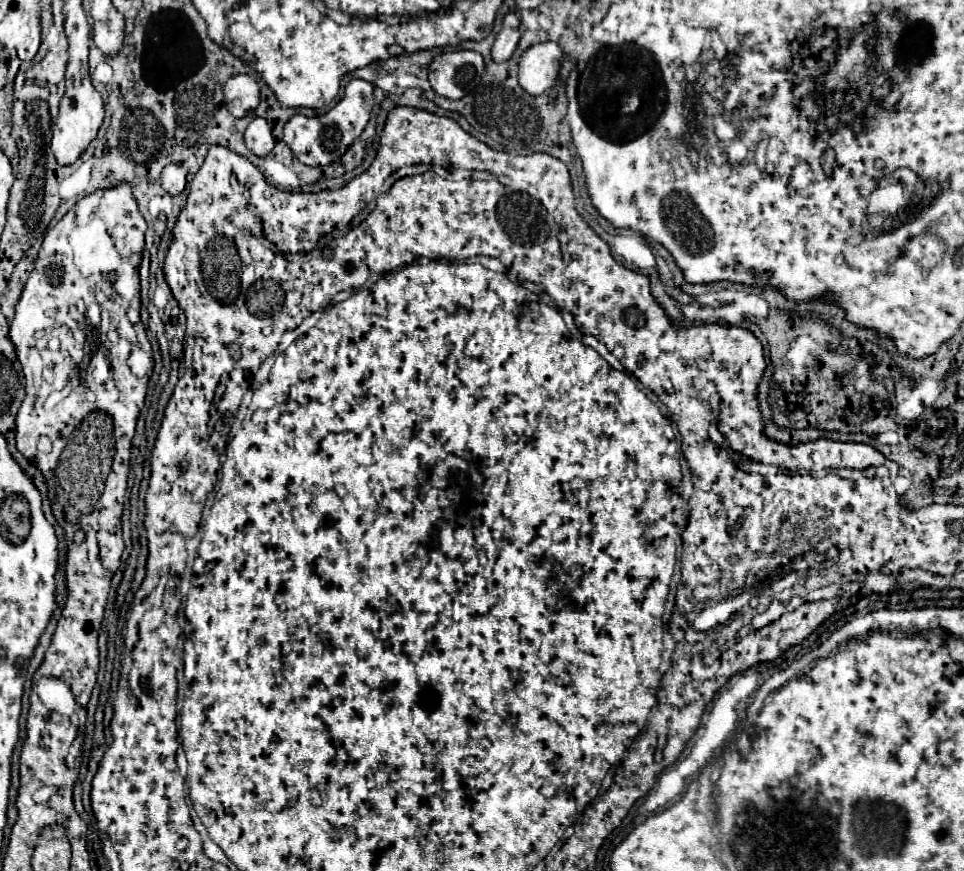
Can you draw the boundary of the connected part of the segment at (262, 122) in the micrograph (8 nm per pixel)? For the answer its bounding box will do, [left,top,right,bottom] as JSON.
[246,117,274,157]

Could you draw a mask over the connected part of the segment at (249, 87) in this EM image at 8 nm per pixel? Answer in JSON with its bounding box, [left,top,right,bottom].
[224,75,260,117]

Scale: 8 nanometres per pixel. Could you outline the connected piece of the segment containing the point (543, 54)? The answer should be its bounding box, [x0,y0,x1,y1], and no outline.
[520,41,562,95]

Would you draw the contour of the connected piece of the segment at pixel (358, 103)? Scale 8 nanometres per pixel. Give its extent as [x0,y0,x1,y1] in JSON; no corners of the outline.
[284,79,374,165]

